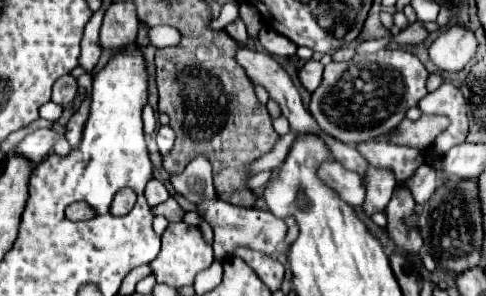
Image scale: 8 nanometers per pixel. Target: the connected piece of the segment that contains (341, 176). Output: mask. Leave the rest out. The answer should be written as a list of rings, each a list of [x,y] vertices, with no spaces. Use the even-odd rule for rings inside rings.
[[[325,162],[319,170],[321,178],[325,178],[327,186],[333,186],[345,202],[351,206],[361,206],[365,200],[365,188],[361,182],[361,176],[357,172],[345,170],[339,162]]]

